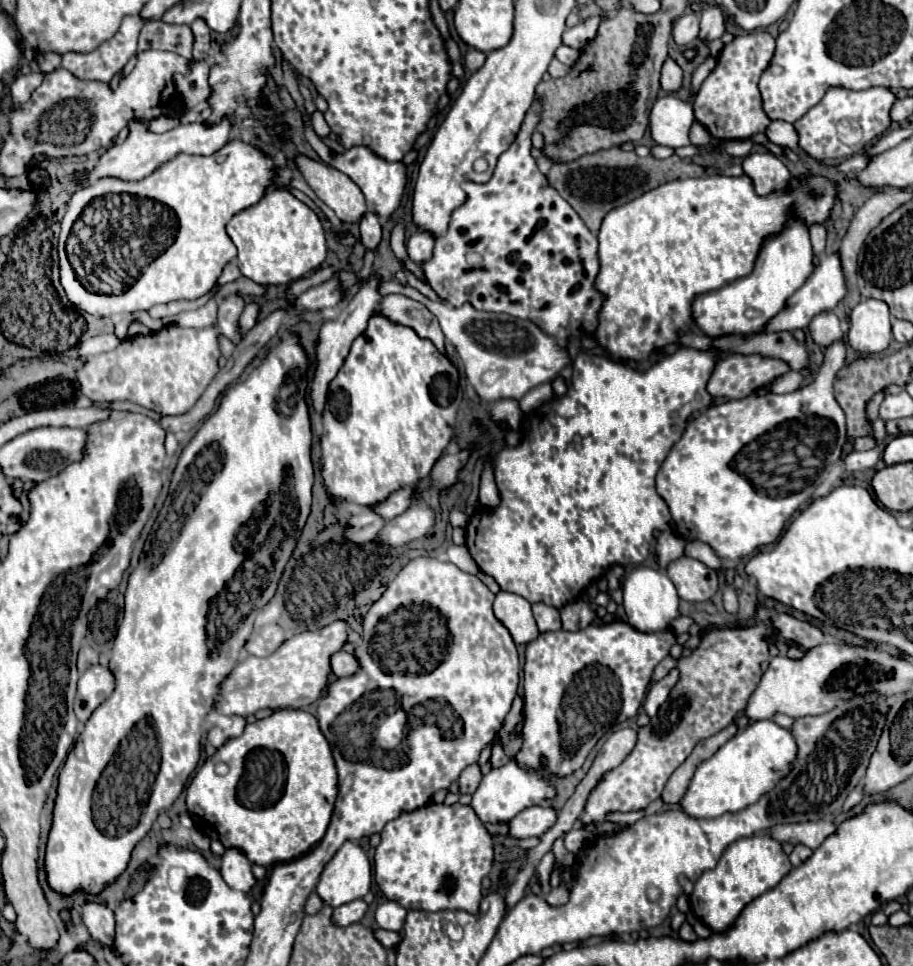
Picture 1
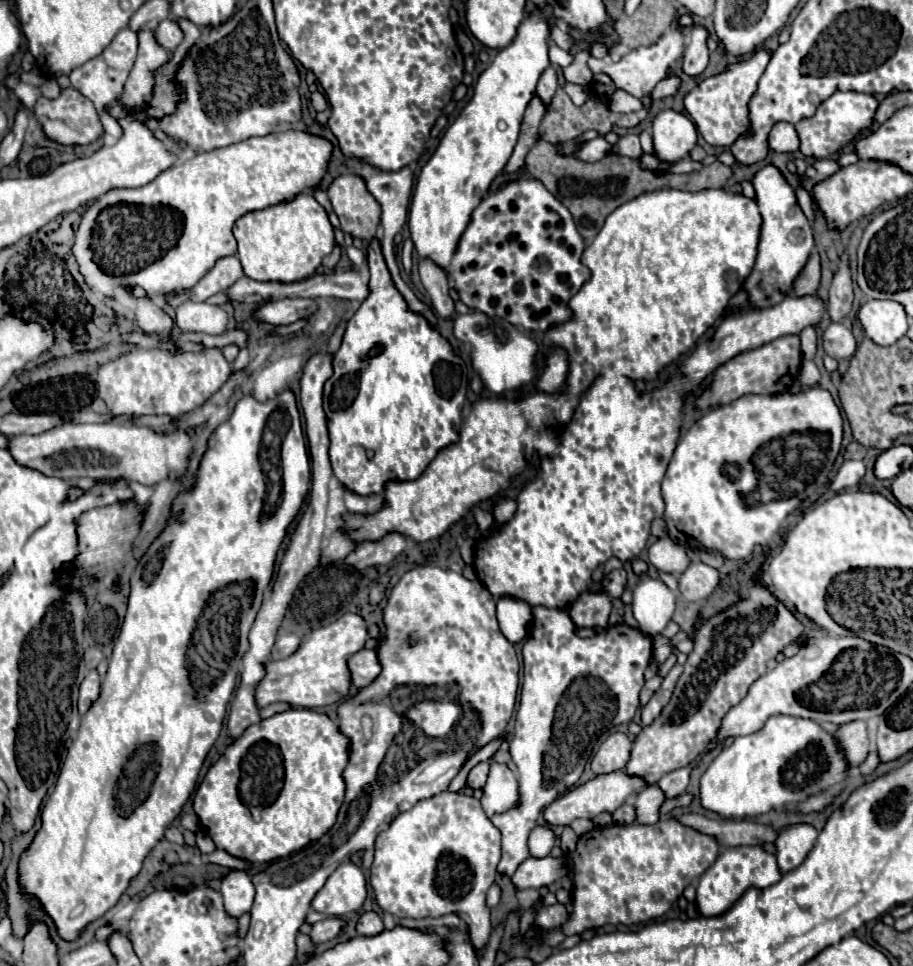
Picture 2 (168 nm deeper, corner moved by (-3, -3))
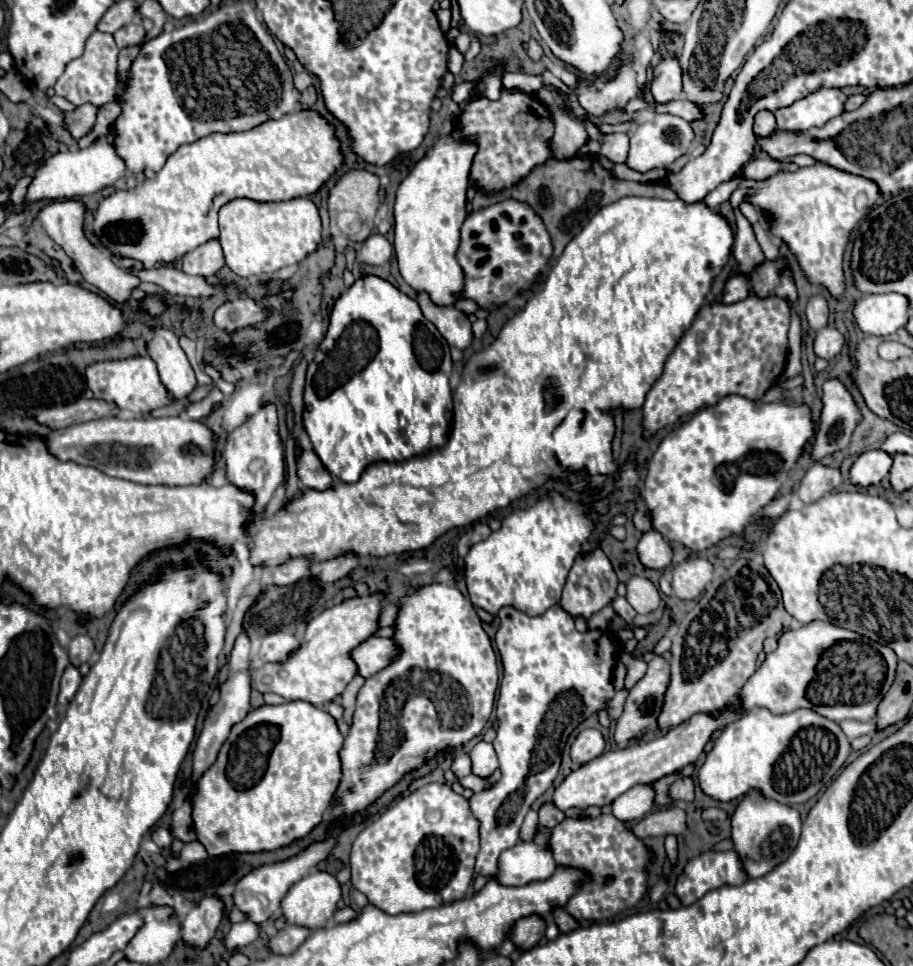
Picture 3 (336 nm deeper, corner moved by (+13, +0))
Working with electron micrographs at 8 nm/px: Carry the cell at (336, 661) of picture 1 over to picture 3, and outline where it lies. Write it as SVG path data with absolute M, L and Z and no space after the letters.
M372 636L352 652L352 658L358 664L360 674L370 678L396 660L396 644L392 644L392 638Z

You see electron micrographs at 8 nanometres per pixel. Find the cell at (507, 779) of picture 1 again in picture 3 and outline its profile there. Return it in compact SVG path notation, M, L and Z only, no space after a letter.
M478 742L472 752L470 752L470 760L472 760L472 772L476 776L490 776L496 768L498 768L498 758L496 758L496 752L492 748L492 744L488 742Z

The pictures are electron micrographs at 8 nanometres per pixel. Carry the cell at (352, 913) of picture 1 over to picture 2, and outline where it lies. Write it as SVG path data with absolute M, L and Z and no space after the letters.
M326 917L318 923L312 925L312 931L310 931L310 937L314 943L326 943L330 939L334 939L344 927L348 925L348 919L342 919L342 917Z

